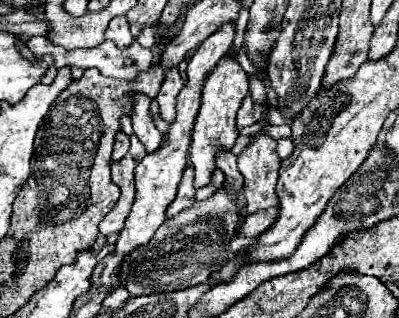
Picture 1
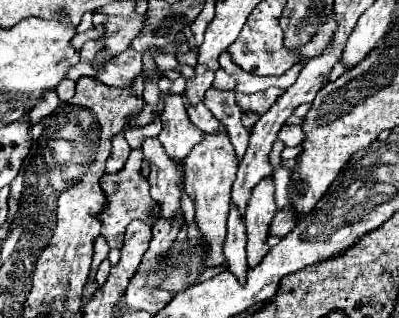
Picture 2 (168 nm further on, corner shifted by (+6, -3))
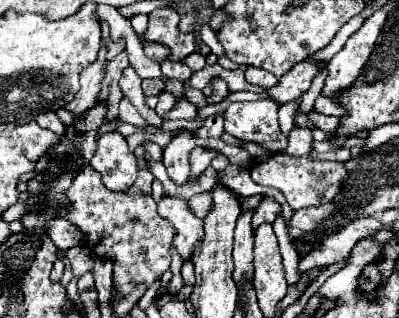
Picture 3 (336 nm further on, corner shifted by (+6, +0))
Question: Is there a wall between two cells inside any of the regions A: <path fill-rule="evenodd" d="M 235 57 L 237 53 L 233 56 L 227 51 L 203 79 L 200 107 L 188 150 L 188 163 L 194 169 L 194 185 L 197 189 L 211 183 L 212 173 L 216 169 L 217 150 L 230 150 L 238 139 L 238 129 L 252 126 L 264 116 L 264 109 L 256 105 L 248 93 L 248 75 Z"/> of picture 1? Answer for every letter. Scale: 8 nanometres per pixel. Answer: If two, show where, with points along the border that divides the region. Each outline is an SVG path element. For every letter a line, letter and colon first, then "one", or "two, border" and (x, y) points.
A: two, border (248, 93), (242, 99), (235, 114), (234, 124), (238, 128)

